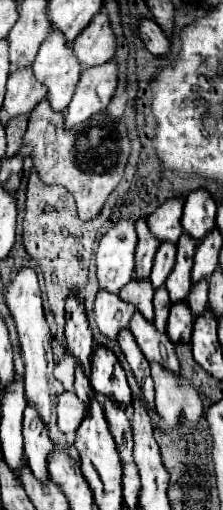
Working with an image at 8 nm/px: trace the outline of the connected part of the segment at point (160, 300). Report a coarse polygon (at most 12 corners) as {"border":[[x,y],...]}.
{"border":[[167,289],[155,291],[155,321],[159,333],[165,333],[171,301]]}

